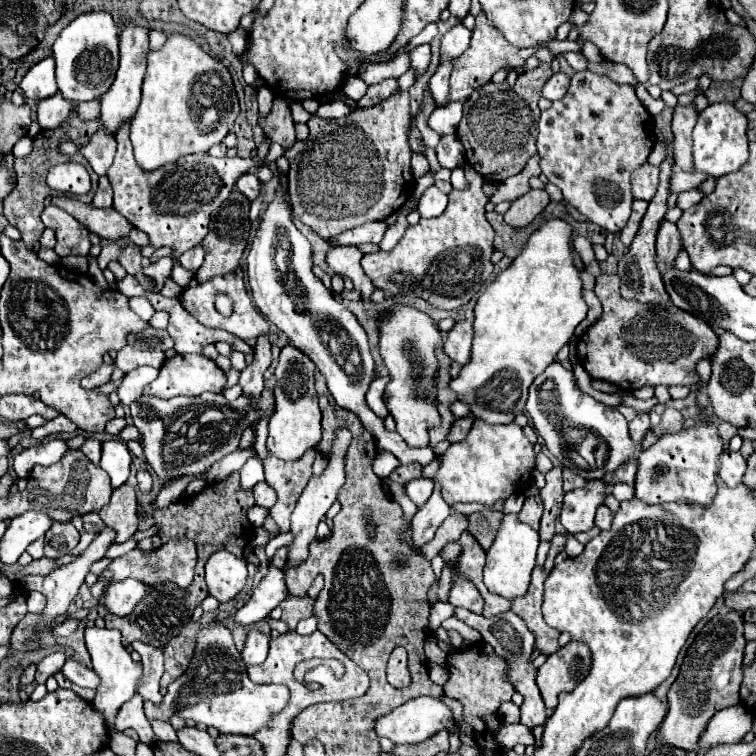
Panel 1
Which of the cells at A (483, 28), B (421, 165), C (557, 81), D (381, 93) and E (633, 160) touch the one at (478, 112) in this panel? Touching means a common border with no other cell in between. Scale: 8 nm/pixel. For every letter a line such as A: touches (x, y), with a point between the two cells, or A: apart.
A: touches (476, 89)
B: apart
C: touches (544, 85)
D: apart
E: touches (537, 133)

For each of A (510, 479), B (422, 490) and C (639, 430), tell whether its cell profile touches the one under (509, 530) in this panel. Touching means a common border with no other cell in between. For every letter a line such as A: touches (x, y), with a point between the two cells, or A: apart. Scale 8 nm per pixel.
A: apart
B: apart
C: apart

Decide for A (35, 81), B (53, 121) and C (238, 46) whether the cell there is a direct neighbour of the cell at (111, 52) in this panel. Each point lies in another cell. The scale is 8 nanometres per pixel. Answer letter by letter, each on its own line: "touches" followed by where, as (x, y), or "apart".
A: touches (55, 74)
B: touches (66, 99)
C: apart

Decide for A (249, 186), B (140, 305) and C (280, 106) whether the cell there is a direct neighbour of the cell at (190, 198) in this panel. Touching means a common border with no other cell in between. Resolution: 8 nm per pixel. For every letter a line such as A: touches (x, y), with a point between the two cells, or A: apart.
A: touches (242, 175)
B: apart
C: touches (279, 143)

